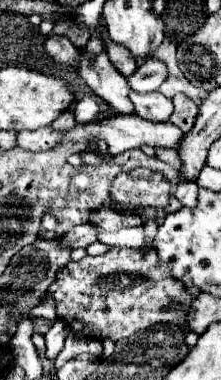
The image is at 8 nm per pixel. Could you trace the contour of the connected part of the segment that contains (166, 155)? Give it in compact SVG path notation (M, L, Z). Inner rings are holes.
M156 147L154 149L157 153L158 158L170 164L173 168L180 172L180 168L182 168L182 163L179 159L178 152L176 150L165 149L160 147Z

